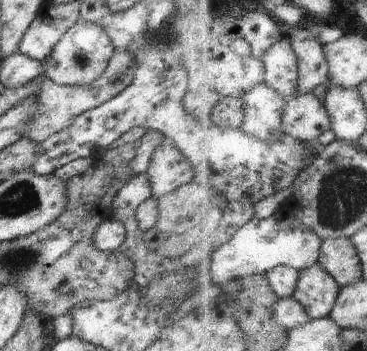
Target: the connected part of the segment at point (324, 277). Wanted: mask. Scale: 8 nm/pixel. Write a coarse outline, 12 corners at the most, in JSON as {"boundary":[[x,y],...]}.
{"boundary":[[320,263],[294,295],[312,320],[331,317],[341,284]]}

